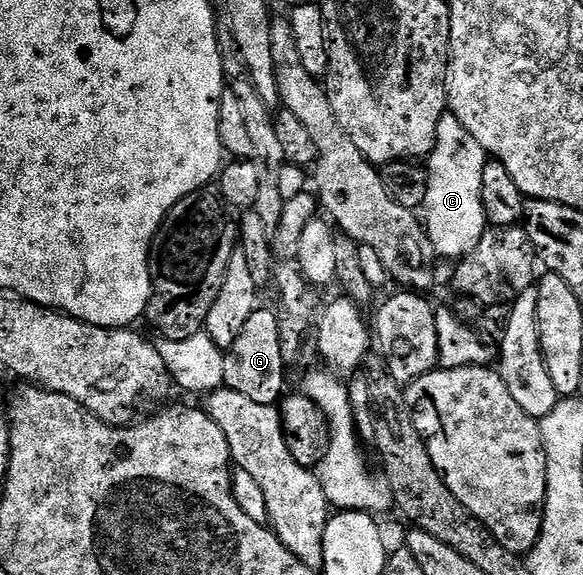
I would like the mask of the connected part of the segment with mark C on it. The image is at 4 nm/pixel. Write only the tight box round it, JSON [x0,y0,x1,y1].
[423,113,487,261]

